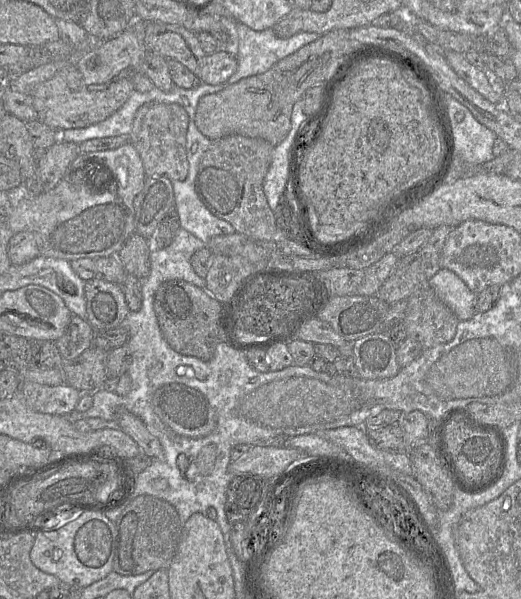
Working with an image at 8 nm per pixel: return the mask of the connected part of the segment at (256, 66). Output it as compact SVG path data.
M237 23L237 33L238 67L236 72L222 83L222 88L225 89L244 78L265 73L281 59L320 37L317 33L300 32L282 39L276 36L273 28L255 31L242 23Z

